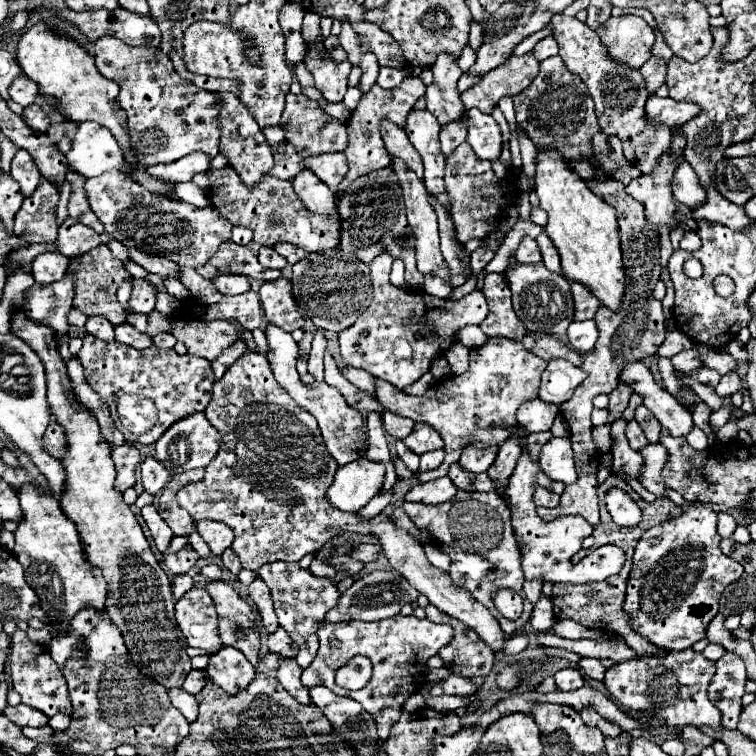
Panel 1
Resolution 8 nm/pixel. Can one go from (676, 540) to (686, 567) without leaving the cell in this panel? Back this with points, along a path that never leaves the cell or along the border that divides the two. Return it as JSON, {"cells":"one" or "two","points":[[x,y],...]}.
{"cells":"one","points":[[680,554]]}

